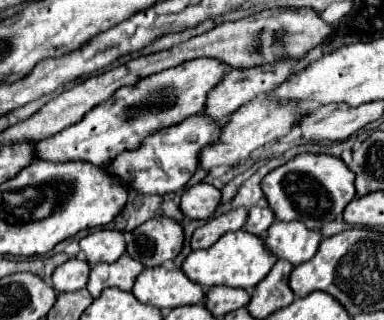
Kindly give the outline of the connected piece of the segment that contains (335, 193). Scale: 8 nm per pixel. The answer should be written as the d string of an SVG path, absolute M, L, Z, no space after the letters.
M301 153L267 173L261 187L279 221L301 221L307 227L321 229L325 223L341 217L343 209L353 201L355 173L351 173L341 157L327 153Z

